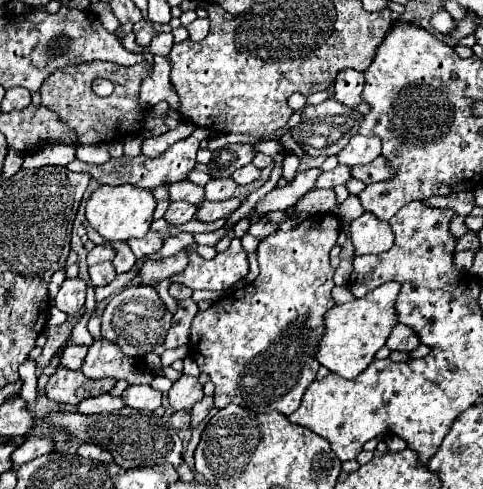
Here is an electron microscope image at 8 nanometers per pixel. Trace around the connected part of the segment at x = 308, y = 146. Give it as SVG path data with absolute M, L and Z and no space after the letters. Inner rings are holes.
M329 98L329 100L321 102L321 104L315 104L315 106L307 104L301 110L301 122L291 128L291 136L299 146L303 146L303 150L309 156L313 156L313 158L331 156L331 154L339 154L341 146L347 144L351 134L357 134L359 122L363 122L363 114L359 114L353 108L339 106L339 102Z

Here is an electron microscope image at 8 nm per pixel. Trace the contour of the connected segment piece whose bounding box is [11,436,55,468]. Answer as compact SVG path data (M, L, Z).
M29 436L17 450L15 454L11 454L11 460L17 466L21 466L23 462L31 462L43 454L53 452L55 448L55 440L51 436Z

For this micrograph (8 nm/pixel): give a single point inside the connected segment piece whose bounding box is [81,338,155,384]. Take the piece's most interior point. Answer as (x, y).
(104, 359)

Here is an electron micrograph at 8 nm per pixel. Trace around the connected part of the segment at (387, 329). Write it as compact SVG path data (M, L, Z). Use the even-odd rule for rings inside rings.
M387 282L371 290L361 300L351 300L341 306L333 306L325 314L325 334L319 342L317 362L347 380L359 376L375 358L375 352L385 346L393 326L397 324L393 302L399 294L399 282Z

